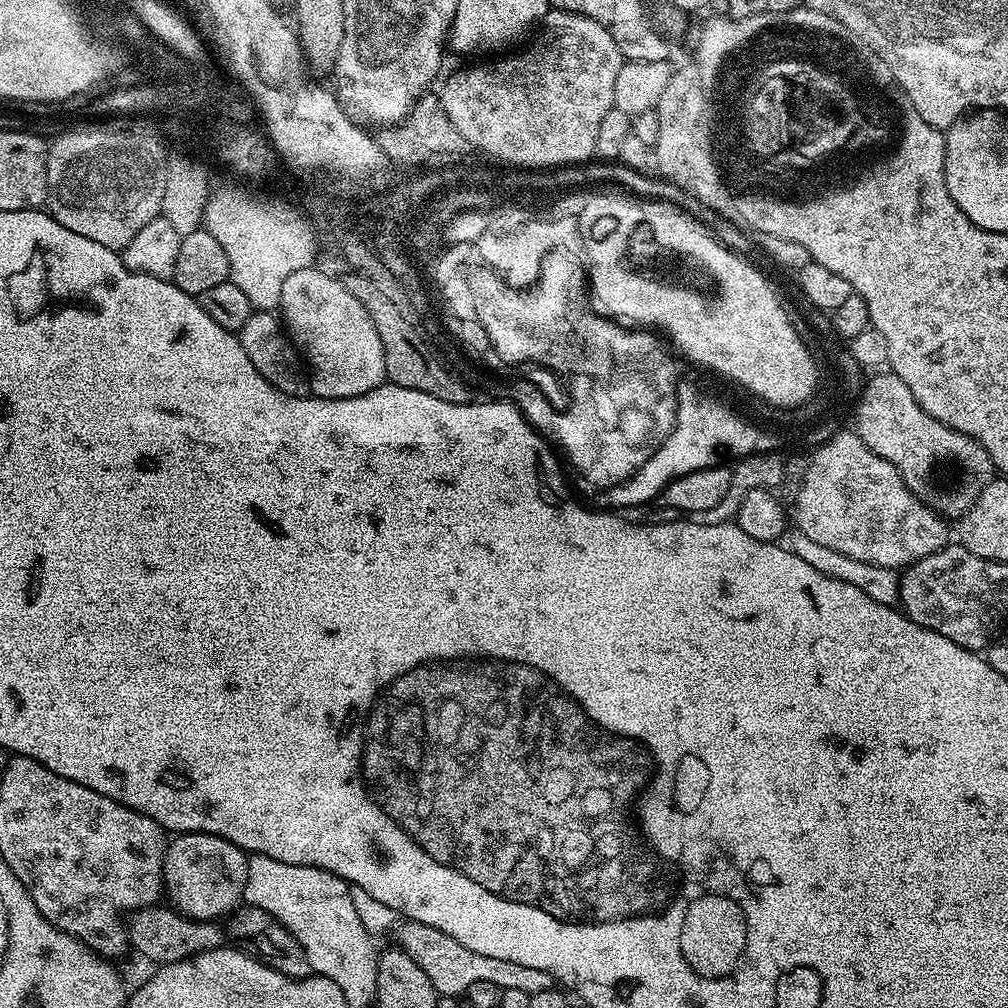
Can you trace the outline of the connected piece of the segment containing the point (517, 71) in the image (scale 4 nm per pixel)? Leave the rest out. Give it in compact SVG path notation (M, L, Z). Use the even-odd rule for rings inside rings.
M552 8L545 14L539 32L540 37L525 52L516 52L513 56L501 55L496 58L501 60L496 60L493 64L476 64L473 68L464 68L461 72L454 73L445 82L444 89L439 89L438 92L442 106L446 110L446 118L450 118L450 122L454 122L454 127L458 129L458 134L466 138L469 149L477 148L478 151L485 152L496 160L505 160L503 163L508 166L520 169L554 169L563 168L565 164L582 164L591 161L596 156L598 126L614 106L614 81L618 79L618 70L626 63L624 55L618 50L614 38L606 34L606 26L598 26L594 18L586 18L577 12L563 12Z

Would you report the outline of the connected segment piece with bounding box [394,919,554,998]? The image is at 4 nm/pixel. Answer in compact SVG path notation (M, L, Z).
M405 919L395 929L395 943L406 954L422 966L426 978L436 987L441 996L463 997L470 990L473 982L494 982L502 990L522 990L533 996L538 990L550 990L554 981L546 970L533 970L530 966L518 966L518 962L505 962L502 958L490 958L486 954L474 954L474 950L466 950L462 942L450 938L450 934L442 934L442 930L434 930L434 926L426 926L417 920Z

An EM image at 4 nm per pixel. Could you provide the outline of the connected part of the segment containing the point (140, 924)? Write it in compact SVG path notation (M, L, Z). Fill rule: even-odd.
M160 907L139 908L137 912L131 913L126 920L131 951L145 956L152 966L182 962L191 956L219 948L225 943L225 929L217 921L195 920L189 916L180 915L171 907Z

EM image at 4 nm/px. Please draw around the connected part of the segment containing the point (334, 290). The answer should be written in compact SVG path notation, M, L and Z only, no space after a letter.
M320 266L296 270L282 283L278 312L310 373L311 395L327 400L354 398L385 383L386 362L382 354L382 338L378 338L378 330L374 330L370 314L366 314L366 306L362 306L362 302L358 302L358 298L346 290L343 279L335 280Z

